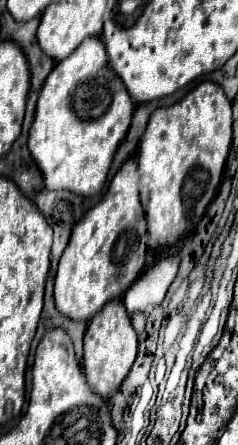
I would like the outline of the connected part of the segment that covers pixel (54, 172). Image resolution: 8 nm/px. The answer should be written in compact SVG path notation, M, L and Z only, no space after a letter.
M87 37L67 59L59 61L39 91L35 123L29 131L29 151L43 171L47 187L97 195L113 153L129 129L133 107L123 81L107 63L101 37Z

